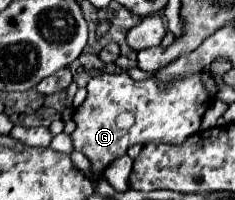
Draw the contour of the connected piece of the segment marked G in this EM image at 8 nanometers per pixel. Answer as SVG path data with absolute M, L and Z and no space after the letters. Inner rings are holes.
M125 71L95 75L87 83L87 99L73 115L77 129L71 133L71 139L75 151L81 151L93 163L93 173L103 173L111 161L125 155L135 143L181 143L199 131L211 99L201 83L201 73L177 79L163 89L157 83L155 77L133 81Z

